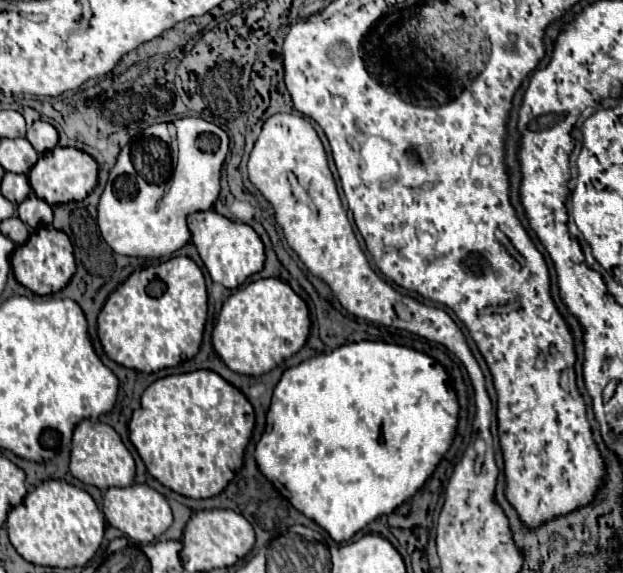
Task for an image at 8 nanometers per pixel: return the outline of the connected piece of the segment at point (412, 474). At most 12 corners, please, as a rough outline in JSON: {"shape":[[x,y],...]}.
{"shape":[[431,356],[287,368],[255,448],[335,542],[409,500],[459,402]]}

